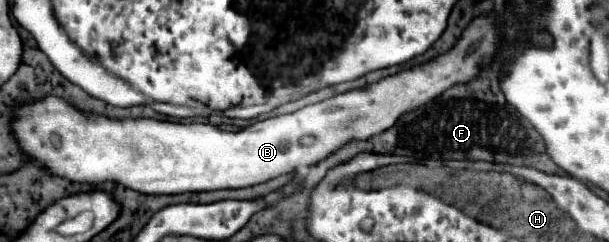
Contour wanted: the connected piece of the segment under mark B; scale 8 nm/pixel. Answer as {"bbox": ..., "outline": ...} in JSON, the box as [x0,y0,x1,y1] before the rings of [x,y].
{"bbox":[16,16,500,194],"outline":[[[484,16],[476,18],[454,44],[452,50],[440,54],[420,66],[410,70],[402,70],[394,76],[382,78],[376,84],[370,84],[360,90],[350,90],[328,100],[322,100],[312,106],[304,106],[292,114],[272,116],[260,120],[252,126],[236,128],[228,124],[212,126],[212,124],[178,124],[178,122],[162,122],[150,118],[138,120],[110,120],[104,116],[92,116],[76,110],[62,98],[44,98],[30,106],[22,106],[16,112],[16,138],[20,148],[38,160],[42,166],[52,170],[56,176],[66,176],[76,182],[100,184],[106,180],[120,182],[132,190],[140,190],[144,194],[182,194],[182,192],[204,192],[204,190],[222,190],[222,188],[244,188],[266,182],[280,174],[288,174],[298,166],[316,164],[326,158],[332,150],[340,148],[348,140],[368,140],[374,134],[388,130],[404,112],[424,106],[426,102],[438,98],[444,90],[454,84],[462,84],[472,80],[480,72],[482,62],[490,62],[500,36],[494,28],[494,18]]]}

